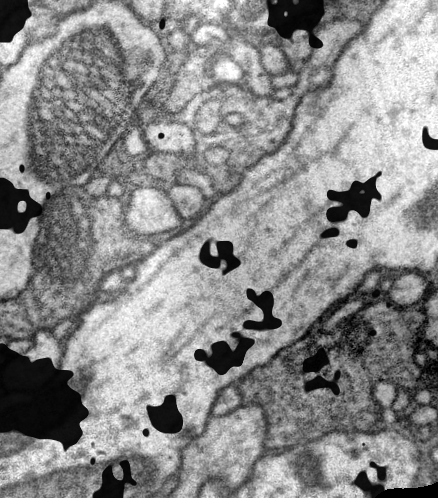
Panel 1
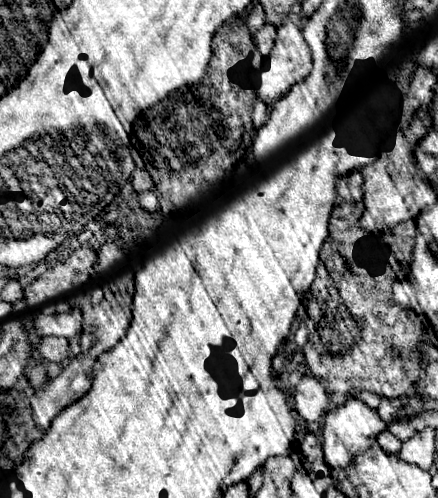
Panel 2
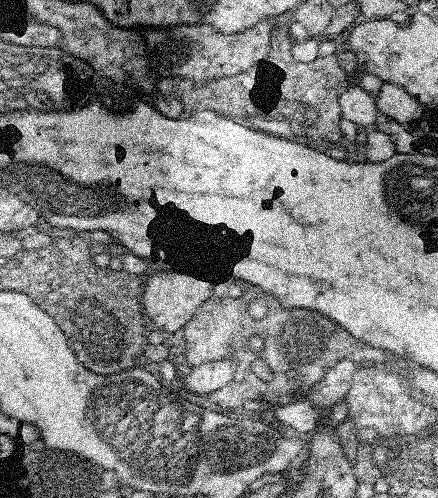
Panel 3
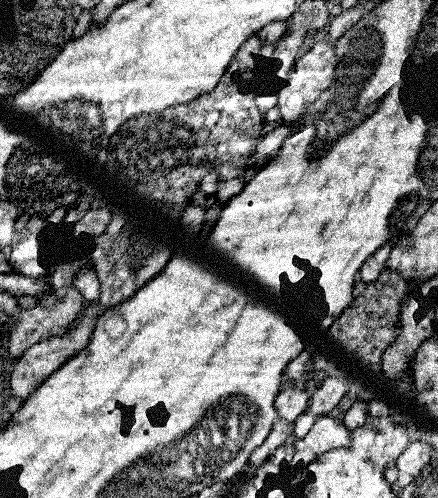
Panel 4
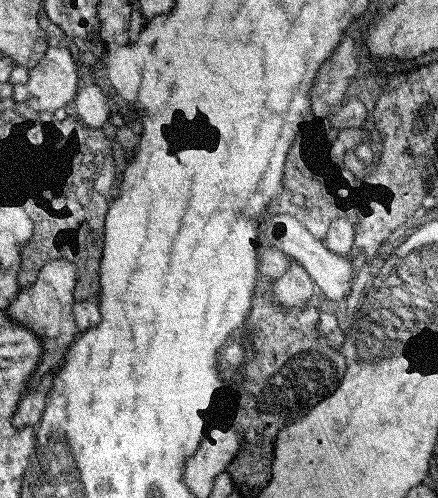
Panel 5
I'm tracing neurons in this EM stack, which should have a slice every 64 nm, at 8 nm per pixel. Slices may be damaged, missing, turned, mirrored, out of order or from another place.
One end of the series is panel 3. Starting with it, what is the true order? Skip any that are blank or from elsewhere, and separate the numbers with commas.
3, 4, 1, 2, 5

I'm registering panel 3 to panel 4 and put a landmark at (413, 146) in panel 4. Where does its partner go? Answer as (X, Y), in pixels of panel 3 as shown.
(56, 117)

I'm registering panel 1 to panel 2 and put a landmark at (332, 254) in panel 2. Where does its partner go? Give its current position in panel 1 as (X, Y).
(282, 362)

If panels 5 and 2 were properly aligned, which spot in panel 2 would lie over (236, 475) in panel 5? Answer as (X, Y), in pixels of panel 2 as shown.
(249, 44)

